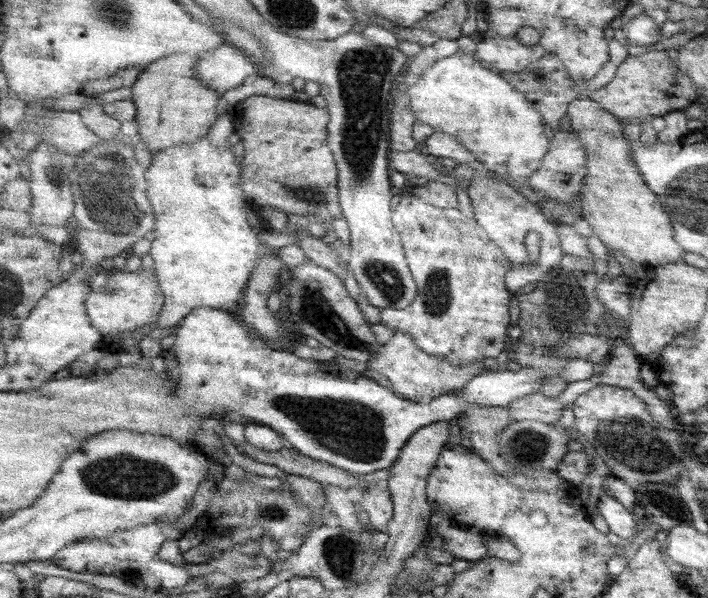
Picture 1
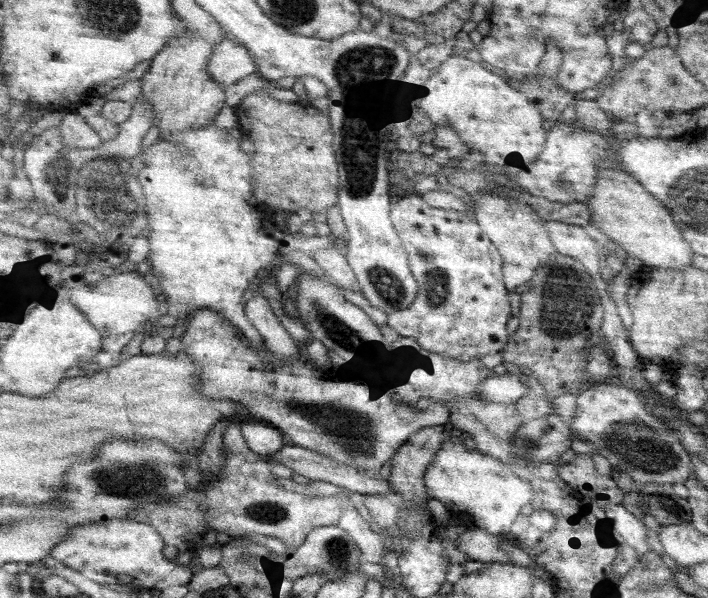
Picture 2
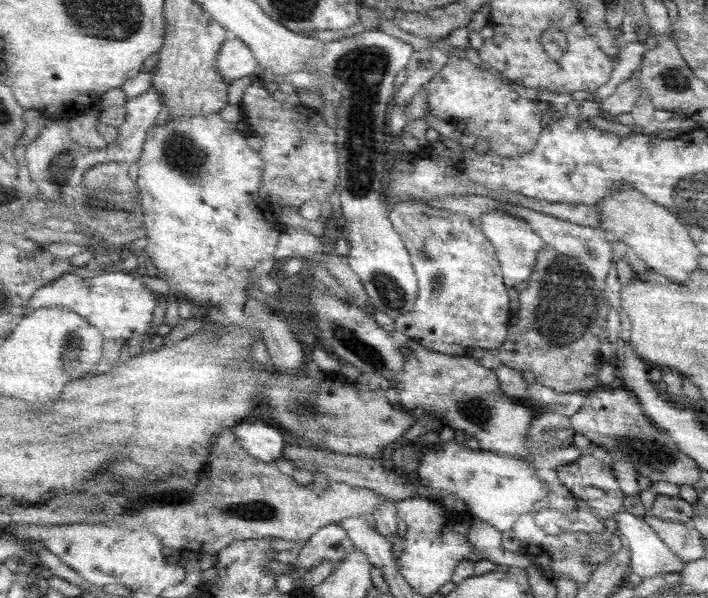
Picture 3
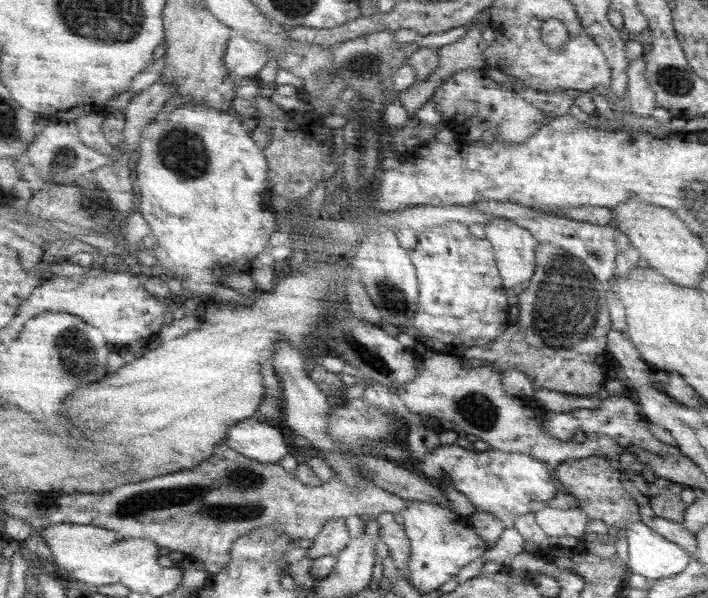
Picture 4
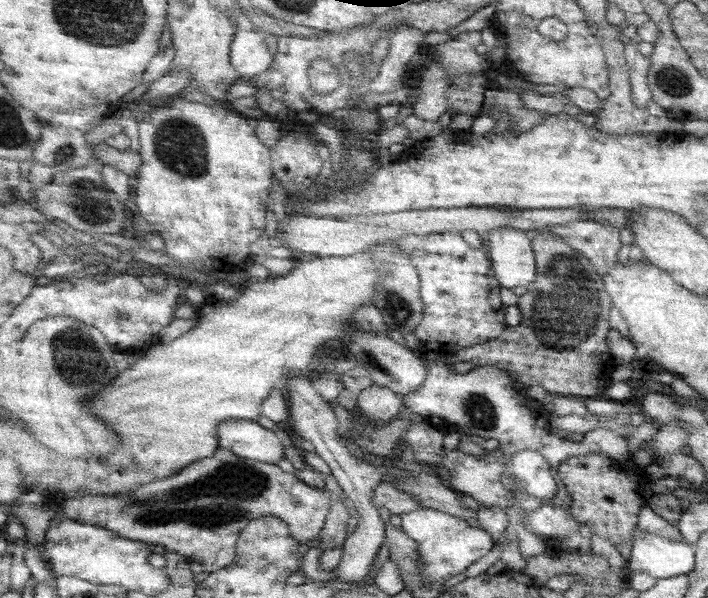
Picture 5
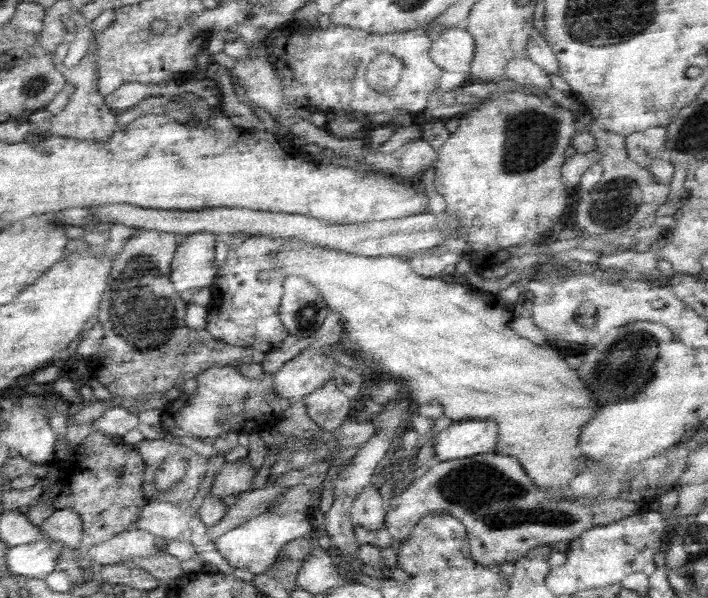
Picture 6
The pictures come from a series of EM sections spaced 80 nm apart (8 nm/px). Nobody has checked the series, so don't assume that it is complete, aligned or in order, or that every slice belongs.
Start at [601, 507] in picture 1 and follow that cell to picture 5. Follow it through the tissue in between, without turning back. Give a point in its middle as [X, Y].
[659, 558]

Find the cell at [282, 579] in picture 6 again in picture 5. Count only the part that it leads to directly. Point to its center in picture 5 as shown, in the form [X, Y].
[403, 551]

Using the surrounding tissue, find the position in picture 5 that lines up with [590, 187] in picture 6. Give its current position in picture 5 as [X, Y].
[117, 187]

